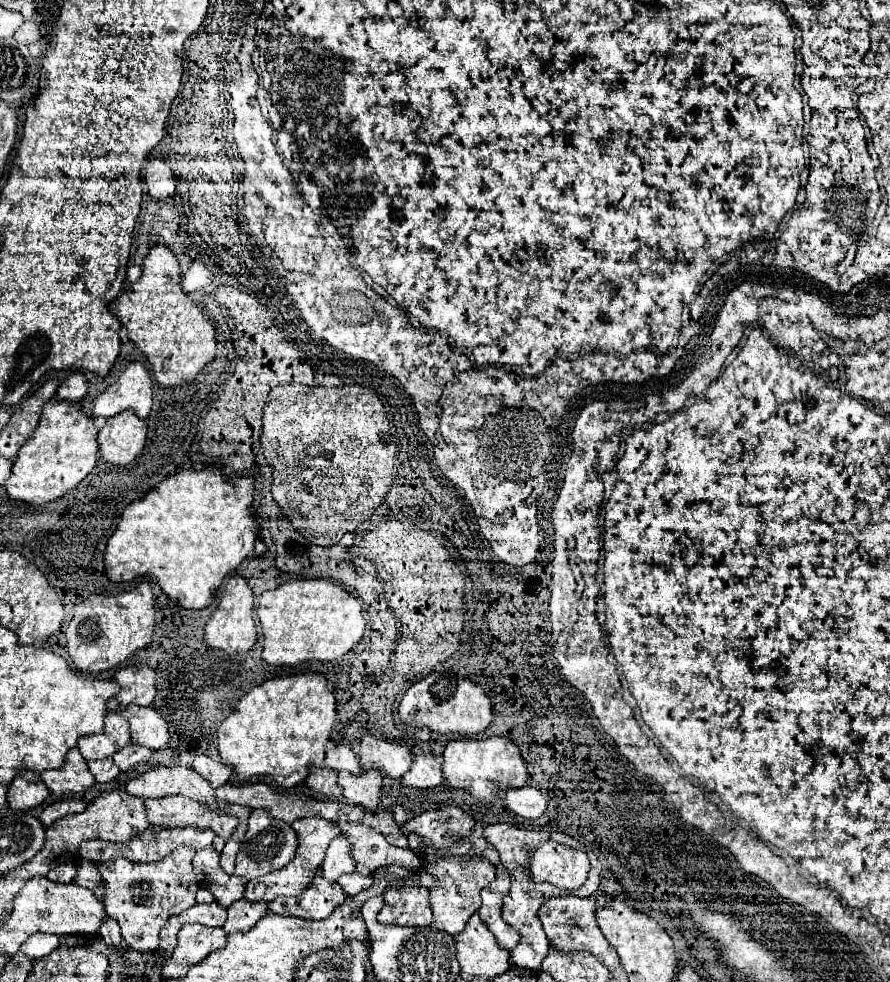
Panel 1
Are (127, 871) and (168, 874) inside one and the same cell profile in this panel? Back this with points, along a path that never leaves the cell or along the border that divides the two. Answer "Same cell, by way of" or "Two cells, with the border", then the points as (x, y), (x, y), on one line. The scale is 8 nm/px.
Same cell, by way of (127, 873)

